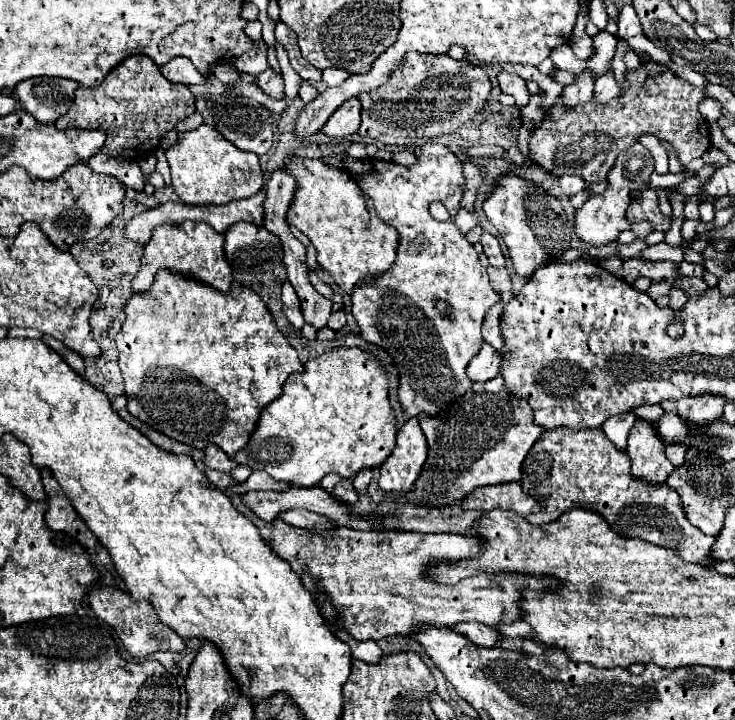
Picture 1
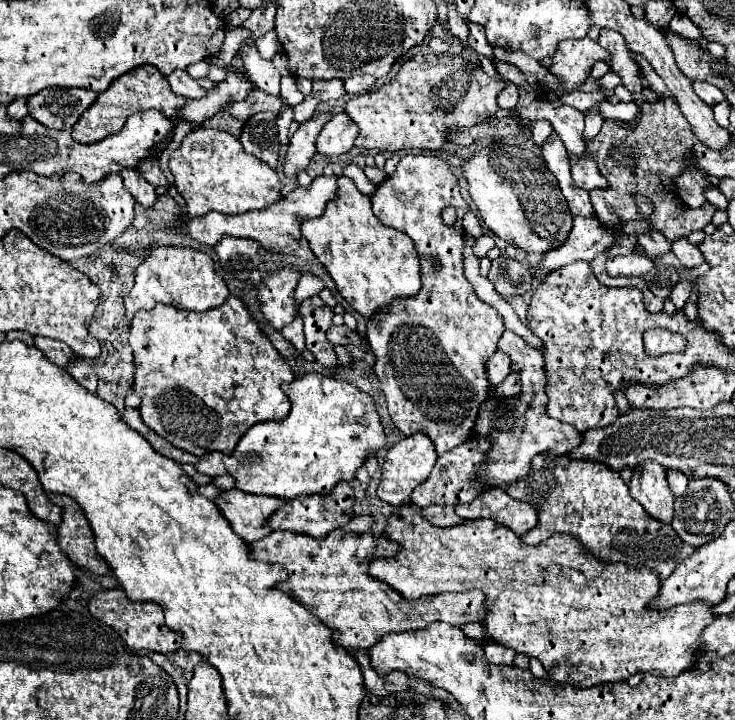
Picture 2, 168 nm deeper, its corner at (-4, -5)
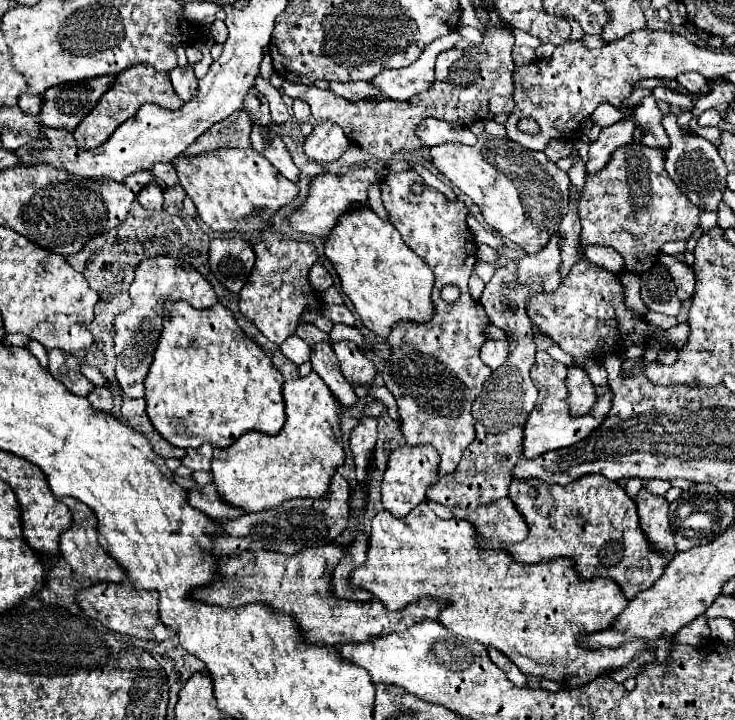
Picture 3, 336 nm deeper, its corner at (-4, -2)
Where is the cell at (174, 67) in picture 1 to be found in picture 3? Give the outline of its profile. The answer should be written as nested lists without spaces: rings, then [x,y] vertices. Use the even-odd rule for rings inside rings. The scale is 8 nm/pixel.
[[[186,66],[186,68],[174,68],[170,72],[170,78],[172,78],[172,86],[174,86],[176,94],[184,102],[190,102],[198,94],[198,78],[194,76],[194,70],[190,66]]]

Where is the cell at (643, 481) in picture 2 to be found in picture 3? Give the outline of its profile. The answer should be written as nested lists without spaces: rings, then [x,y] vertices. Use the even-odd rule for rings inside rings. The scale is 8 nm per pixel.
[[[640,490],[636,498],[640,526],[654,552],[660,552],[664,558],[672,560],[676,554],[672,528],[668,524],[668,502],[664,496],[652,496],[646,490]]]

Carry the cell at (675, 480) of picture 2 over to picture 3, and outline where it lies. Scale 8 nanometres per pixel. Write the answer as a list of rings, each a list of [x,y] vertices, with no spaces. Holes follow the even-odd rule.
[[[646,480],[644,482],[644,490],[652,492],[656,496],[664,496],[668,488],[670,488],[670,482],[666,482],[666,480]]]

